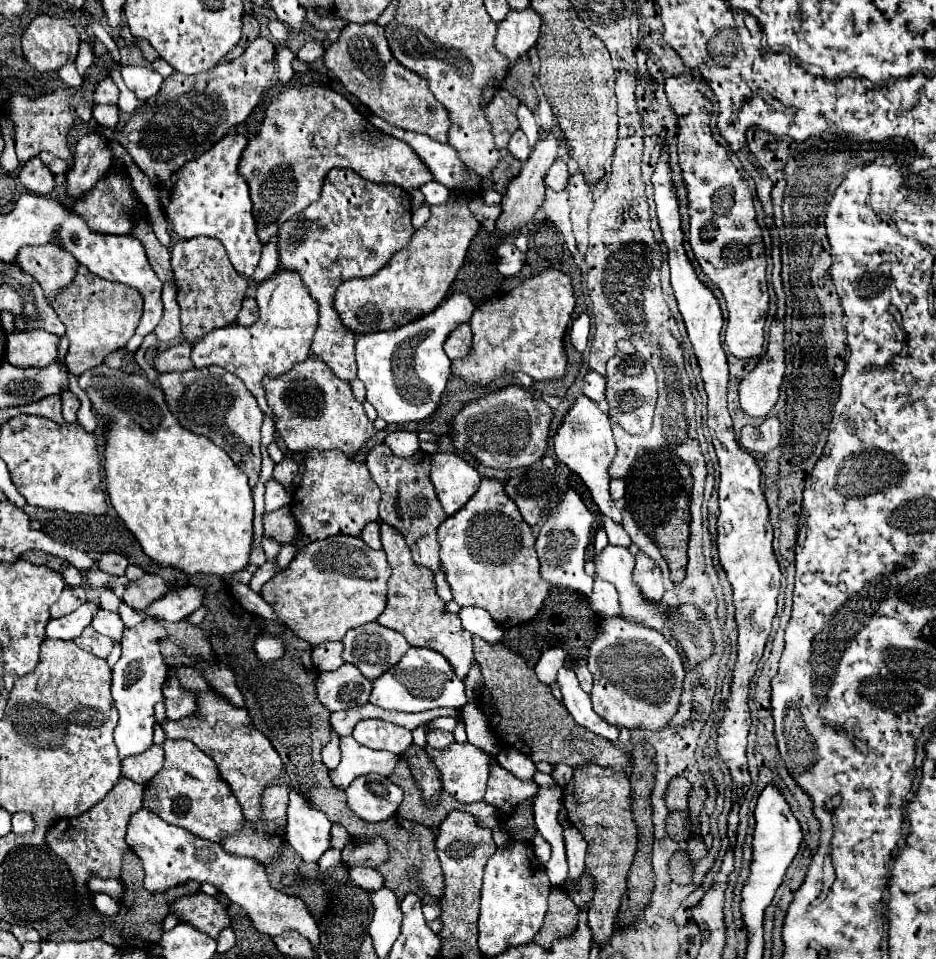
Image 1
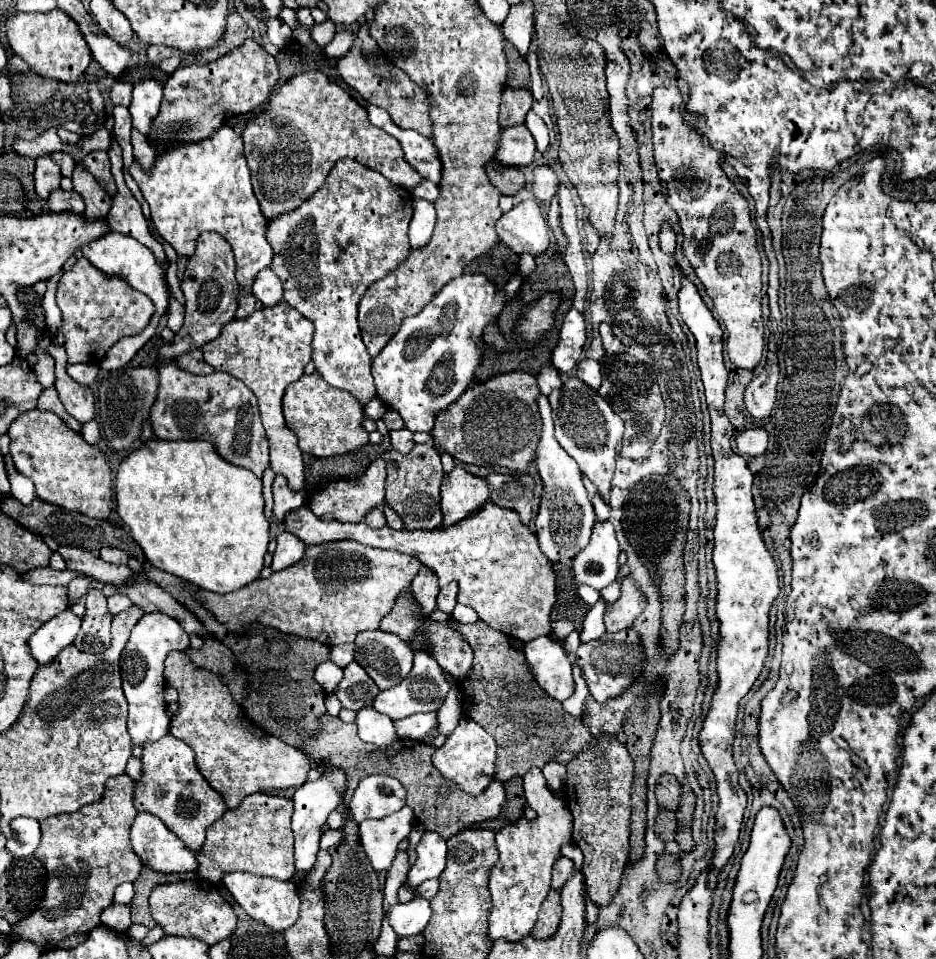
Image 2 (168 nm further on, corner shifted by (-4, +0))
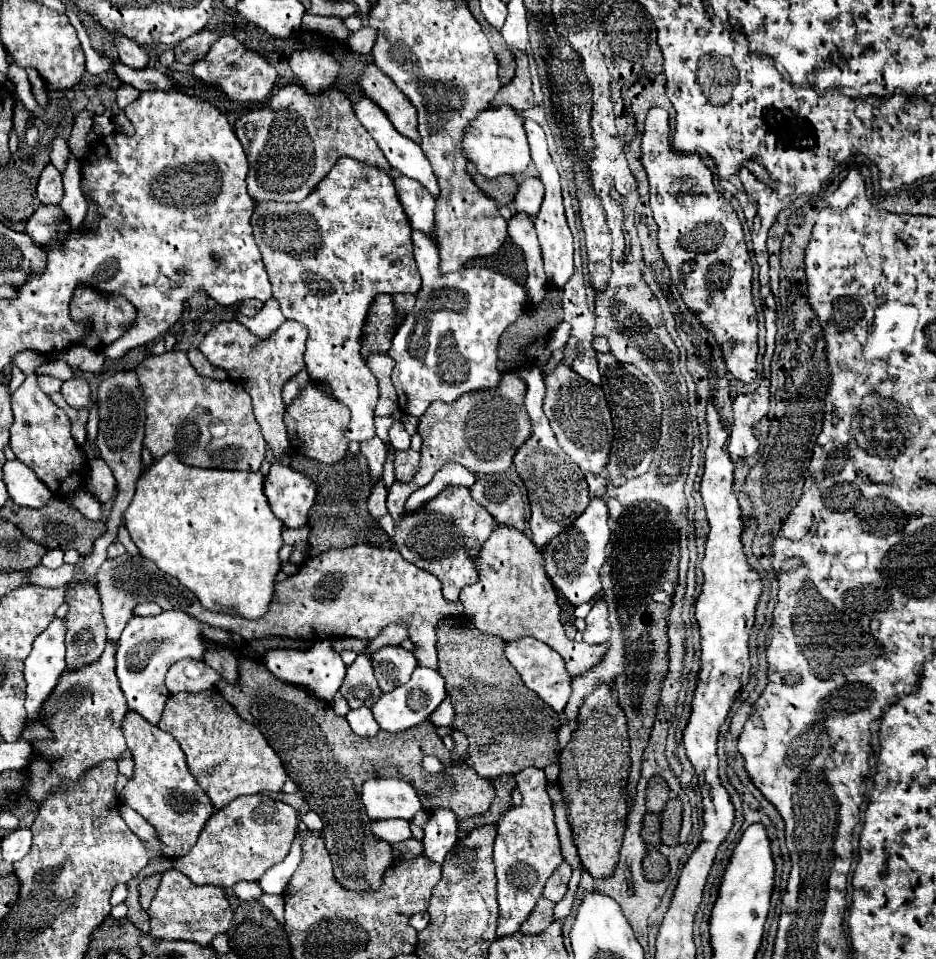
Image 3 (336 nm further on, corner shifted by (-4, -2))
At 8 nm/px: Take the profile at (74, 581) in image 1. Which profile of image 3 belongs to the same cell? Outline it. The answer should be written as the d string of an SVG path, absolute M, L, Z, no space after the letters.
M47 550L43 562L47 568L59 568L63 564L63 550Z

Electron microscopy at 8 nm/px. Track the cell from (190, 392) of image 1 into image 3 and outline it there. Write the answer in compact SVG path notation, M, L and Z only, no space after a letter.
M181 350L147 356L137 366L137 376L147 402L145 446L155 460L167 452L179 452L181 460L189 466L259 470L265 460L267 442L253 416L251 398L241 386L231 380L221 382L199 376Z

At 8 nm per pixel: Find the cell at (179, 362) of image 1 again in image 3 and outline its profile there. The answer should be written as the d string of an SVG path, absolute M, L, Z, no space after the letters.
M191 348L187 352L187 358L189 358L191 366L197 370L197 374L207 376L207 378L215 378L215 380L227 380L227 372L217 368L217 366L213 366L197 348Z

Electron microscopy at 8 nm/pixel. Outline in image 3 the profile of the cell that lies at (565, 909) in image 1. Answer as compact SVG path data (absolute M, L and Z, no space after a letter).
M541 896L537 906L533 908L533 914L521 926L521 932L523 934L541 934L553 922L553 908L555 908L555 902Z

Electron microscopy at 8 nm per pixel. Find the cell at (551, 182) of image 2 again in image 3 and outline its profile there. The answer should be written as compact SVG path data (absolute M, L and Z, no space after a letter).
M537 176L525 178L525 182L519 186L515 196L515 210L525 212L531 218L537 216L537 210L541 208L541 198L545 194L545 186L541 186Z

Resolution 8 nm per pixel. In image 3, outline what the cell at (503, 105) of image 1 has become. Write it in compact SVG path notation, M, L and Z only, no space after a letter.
M515 52L517 58L517 72L515 78L511 80L511 84L503 86L499 90L499 94L495 96L495 100L491 102L491 106L513 106L513 110L523 112L527 108L531 108L533 104L533 90L531 90L531 74L529 74L529 62L527 62L527 54L525 52Z

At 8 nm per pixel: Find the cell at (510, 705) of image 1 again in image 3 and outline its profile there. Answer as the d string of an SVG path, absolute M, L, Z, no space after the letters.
M449 616L437 624L437 654L439 654L439 672L447 682L447 694L451 696L455 708L455 730L461 730L469 736L471 750L469 750L469 764L477 774L487 780L493 780L503 774L517 774L527 766L545 768L555 764L559 758L559 728L561 718L559 714L541 702L533 690L525 688L521 676L513 666L505 660L505 642L497 636L485 634L469 622L467 616Z

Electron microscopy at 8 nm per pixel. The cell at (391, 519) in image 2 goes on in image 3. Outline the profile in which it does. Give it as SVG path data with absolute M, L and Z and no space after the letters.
M513 372L503 374L499 386L493 390L477 390L463 394L457 402L433 402L419 418L417 432L423 438L421 468L409 484L393 482L387 494L387 510L395 522L405 514L407 498L421 486L429 484L435 472L447 462L457 462L473 474L501 474L513 466L513 454L529 440L531 422L525 410L525 380Z

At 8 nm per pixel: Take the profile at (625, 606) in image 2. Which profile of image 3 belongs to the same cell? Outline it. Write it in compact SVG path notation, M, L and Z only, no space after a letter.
M601 598L593 604L593 610L585 618L587 630L583 634L583 640L589 644L603 644L611 636L611 622L609 622L609 608L607 602Z

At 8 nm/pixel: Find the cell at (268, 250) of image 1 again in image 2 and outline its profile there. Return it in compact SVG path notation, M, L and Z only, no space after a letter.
M265 268L259 272L255 284L253 284L253 294L263 302L263 308L273 308L283 300L283 288L281 280L271 272L271 268Z

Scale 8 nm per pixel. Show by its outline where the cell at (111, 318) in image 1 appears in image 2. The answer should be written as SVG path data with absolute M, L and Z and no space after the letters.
M79 258L61 276L57 306L63 314L63 338L71 364L99 364L117 340L141 332L153 316L153 302L149 298L131 288L125 280L103 274L85 258Z

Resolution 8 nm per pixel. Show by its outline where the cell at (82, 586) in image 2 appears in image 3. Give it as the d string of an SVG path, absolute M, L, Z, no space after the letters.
M123 370L111 374L107 380L103 380L97 388L97 404L99 404L99 434L97 434L97 446L101 450L101 458L107 462L107 466L113 470L119 494L115 500L115 506L111 510L111 516L107 518L107 534L95 540L93 552L79 564L77 574L71 584L87 582L89 576L95 576L99 566L107 558L107 546L117 540L117 528L123 520L123 510L129 506L131 496L135 494L135 484L141 474L141 450L143 450L143 436L145 436L145 398L141 398L141 388L137 386L137 374L133 370Z

